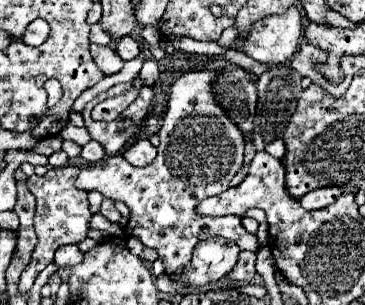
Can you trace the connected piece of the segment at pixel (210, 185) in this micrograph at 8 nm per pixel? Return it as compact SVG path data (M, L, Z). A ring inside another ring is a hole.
M199 70L199 72L187 72L181 74L173 84L171 84L171 98L169 98L169 108L163 116L163 124L159 128L159 148L157 156L151 164L143 168L131 166L123 156L105 156L105 160L91 164L83 168L75 180L75 186L81 188L83 192L105 192L107 198L121 200L129 206L131 210L131 220L125 228L127 236L139 238L145 246L151 246L159 252L159 258L165 262L165 272L175 274L181 272L183 266L189 264L193 248L201 238L205 236L223 236L223 238L236 243L241 250L256 252L259 249L257 237L249 234L241 218L237 216L225 216L225 218L201 218L195 214L195 204L199 204L207 196L221 194L229 188L231 178L241 170L243 166L243 146L245 138L239 130L239 126L227 116L219 100L215 98L213 84L215 84L217 72L213 70Z

